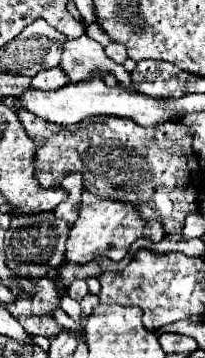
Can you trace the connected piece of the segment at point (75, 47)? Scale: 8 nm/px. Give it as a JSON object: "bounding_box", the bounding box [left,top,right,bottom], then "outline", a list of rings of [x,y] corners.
{"bounding_box":[61,34,135,92],"outline":[[[87,34],[65,42],[61,66],[71,82],[81,82],[87,78],[105,78],[109,72],[115,76],[119,86],[135,92],[131,74],[123,68],[123,64],[117,64],[107,58],[101,44],[91,40]]]}

